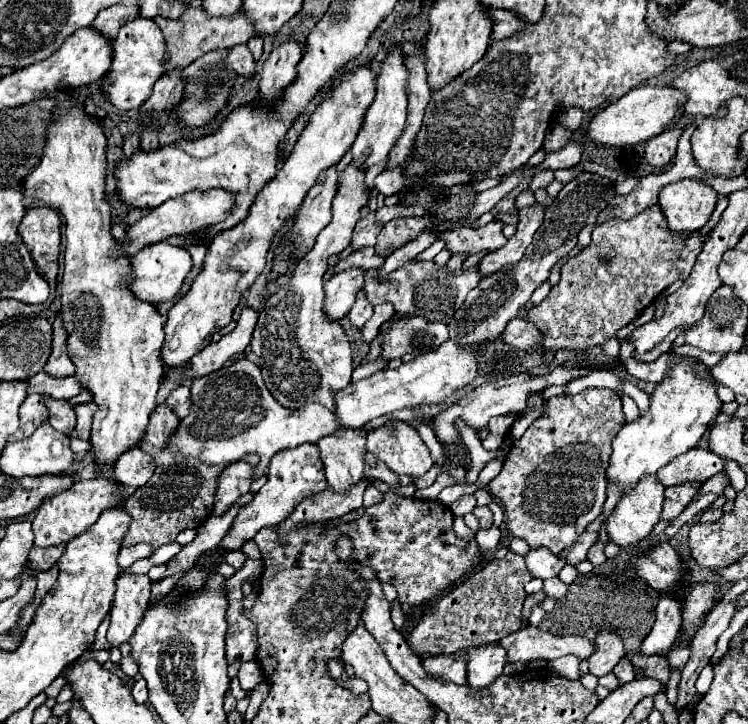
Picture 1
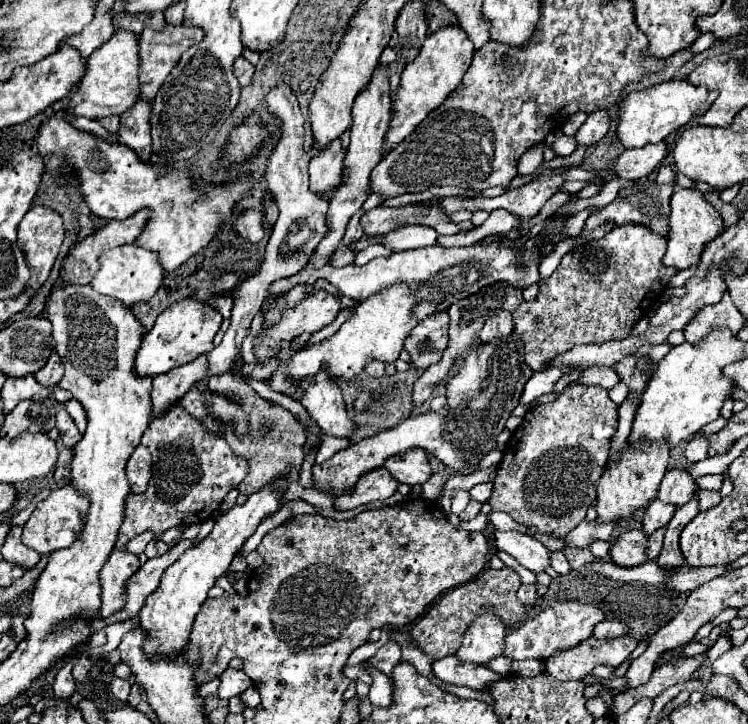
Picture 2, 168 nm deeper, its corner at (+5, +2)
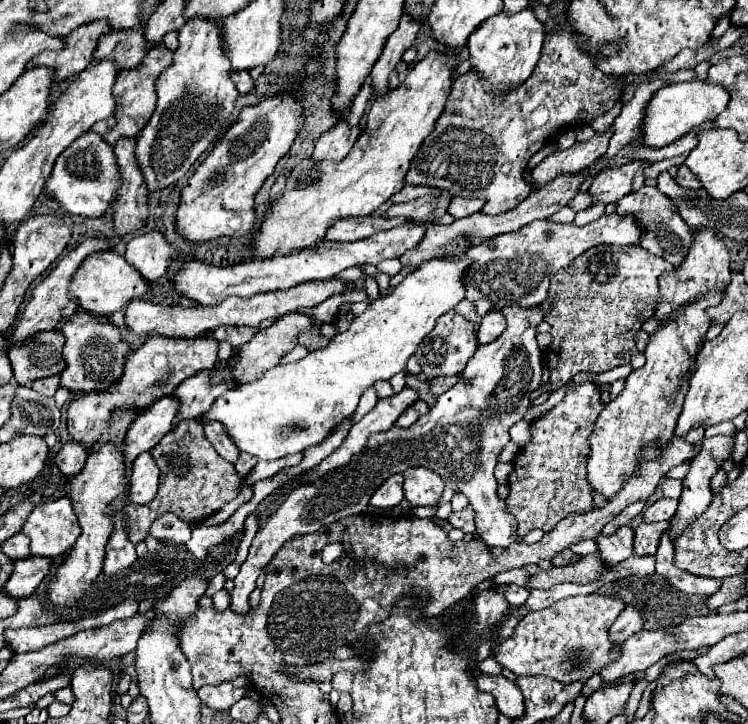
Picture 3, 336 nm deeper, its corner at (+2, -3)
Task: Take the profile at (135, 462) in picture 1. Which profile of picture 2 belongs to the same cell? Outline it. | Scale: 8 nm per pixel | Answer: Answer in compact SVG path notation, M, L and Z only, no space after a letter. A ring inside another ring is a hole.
M138 446L128 464L126 464L126 476L132 486L132 492L144 492L148 486L148 480L152 476L152 458L146 446Z

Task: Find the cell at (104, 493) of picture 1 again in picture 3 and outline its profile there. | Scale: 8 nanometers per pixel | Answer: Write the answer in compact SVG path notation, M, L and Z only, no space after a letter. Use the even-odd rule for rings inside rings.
M61 497L35 505L23 525L23 533L31 539L31 555L59 557L69 553L81 535L71 499Z

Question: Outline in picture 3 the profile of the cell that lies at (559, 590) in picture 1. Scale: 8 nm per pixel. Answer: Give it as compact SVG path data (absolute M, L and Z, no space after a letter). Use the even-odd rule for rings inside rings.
M509 569L505 573L499 573L495 577L491 577L493 585L501 585L501 583L517 583L517 585L525 585L529 579L529 573L525 569Z

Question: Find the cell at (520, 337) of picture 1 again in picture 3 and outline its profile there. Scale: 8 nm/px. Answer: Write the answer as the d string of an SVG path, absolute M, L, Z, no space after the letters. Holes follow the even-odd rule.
M489 311L481 325L479 325L479 331L477 331L477 339L481 345L497 339L501 335L501 331L505 329L505 317L501 311Z

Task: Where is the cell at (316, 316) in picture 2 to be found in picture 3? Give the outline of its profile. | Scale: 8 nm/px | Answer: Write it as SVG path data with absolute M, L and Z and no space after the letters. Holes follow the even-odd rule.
M287 313L283 315L275 325L271 325L269 329L259 331L249 343L241 345L235 351L233 361L219 361L213 369L213 383L227 383L227 381L235 381L235 383L245 383L245 373L247 373L247 383L253 379L259 379L261 373L265 373L267 369L273 369L281 355L285 355L285 351L291 351L297 345L297 331L303 331L309 325L309 315L299 315L299 313Z

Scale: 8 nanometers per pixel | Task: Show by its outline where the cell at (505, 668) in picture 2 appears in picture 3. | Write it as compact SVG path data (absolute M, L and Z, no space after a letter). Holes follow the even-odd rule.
M489 655L487 659L479 661L478 668L481 673L487 673L487 675L495 675L495 673L501 673L501 669L503 669L503 667L497 663L495 655Z

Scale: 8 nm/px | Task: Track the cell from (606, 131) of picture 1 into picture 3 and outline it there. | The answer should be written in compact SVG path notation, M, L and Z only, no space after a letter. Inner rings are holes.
M685 81L661 87L645 107L643 115L643 137L641 143L649 147L665 147L677 141L685 131L699 127L705 121L715 121L721 111L725 111L729 103L729 93L725 87L707 83L707 81Z

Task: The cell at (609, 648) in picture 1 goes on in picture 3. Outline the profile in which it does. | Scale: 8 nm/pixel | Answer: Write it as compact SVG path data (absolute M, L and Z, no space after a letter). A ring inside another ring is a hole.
M625 607L623 613L617 617L617 621L613 623L611 627L611 639L617 639L617 641L625 641L629 639L631 635L635 635L637 631L641 631L645 625L643 621L643 615L635 609L635 607Z

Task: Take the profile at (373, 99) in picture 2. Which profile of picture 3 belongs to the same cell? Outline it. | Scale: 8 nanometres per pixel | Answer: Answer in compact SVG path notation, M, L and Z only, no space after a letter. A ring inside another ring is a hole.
M403 9L399 27L389 35L389 39L387 39L387 43L383 47L381 57L373 65L373 71L371 71L371 77L373 77L373 97L385 95L389 91L387 89L389 73L401 61L401 55L415 43L419 29L421 29L421 23L415 17L411 17L407 9Z

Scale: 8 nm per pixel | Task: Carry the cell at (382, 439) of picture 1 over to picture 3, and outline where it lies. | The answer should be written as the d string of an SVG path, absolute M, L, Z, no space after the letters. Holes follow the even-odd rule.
M413 467L403 473L405 477L405 499L411 507L435 507L443 495L445 481L423 467Z

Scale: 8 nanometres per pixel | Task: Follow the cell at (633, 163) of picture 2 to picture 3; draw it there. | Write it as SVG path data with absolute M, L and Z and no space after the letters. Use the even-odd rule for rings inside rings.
M631 161L621 167L601 171L587 189L587 193L591 195L591 205L597 205L597 203L609 205L609 203L615 203L621 197L625 197L631 191L633 175L637 173L637 169L641 165L643 165L643 161Z

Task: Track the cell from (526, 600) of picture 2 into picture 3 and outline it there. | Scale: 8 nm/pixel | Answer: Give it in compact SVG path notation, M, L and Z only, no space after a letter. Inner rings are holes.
M509 583L507 589L505 589L505 599L507 599L507 603L509 603L511 607L523 605L523 603L527 601L527 597L529 597L529 591L527 591L525 587L519 587L519 585Z

